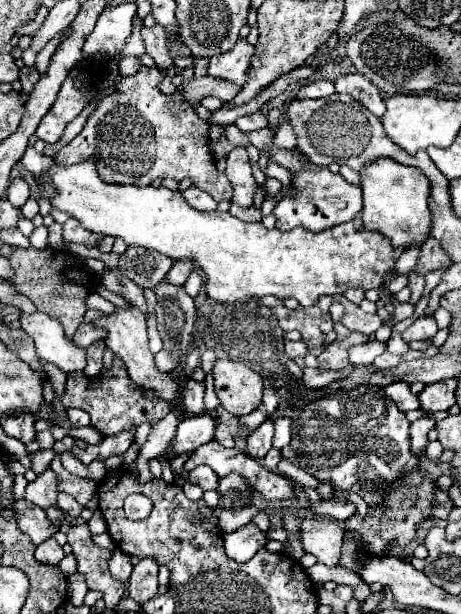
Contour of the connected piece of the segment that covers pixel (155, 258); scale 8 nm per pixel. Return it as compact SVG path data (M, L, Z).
M127 247L119 257L119 271L143 289L153 289L171 269L173 259L145 247Z

